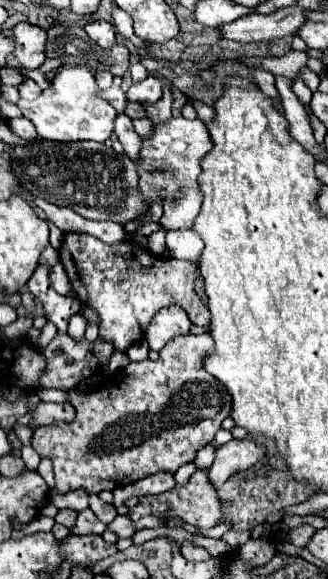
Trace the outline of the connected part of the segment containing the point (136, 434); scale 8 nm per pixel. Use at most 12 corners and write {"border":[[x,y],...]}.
{"border":[[180,336],[34,430],[56,490],[176,472],[232,414]]}

